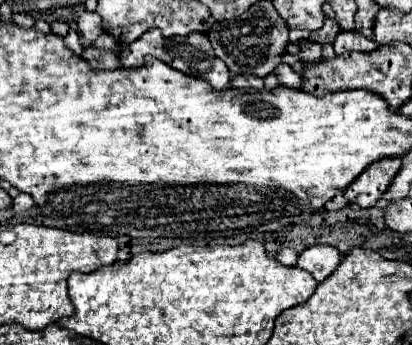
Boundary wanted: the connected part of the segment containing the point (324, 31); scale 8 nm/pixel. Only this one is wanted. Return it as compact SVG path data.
M326 18L326 20L324 20L324 26L322 26L320 30L316 30L316 32L312 32L310 40L316 40L316 42L332 42L334 36L338 34L338 30L340 30L340 28L338 28L338 22Z

